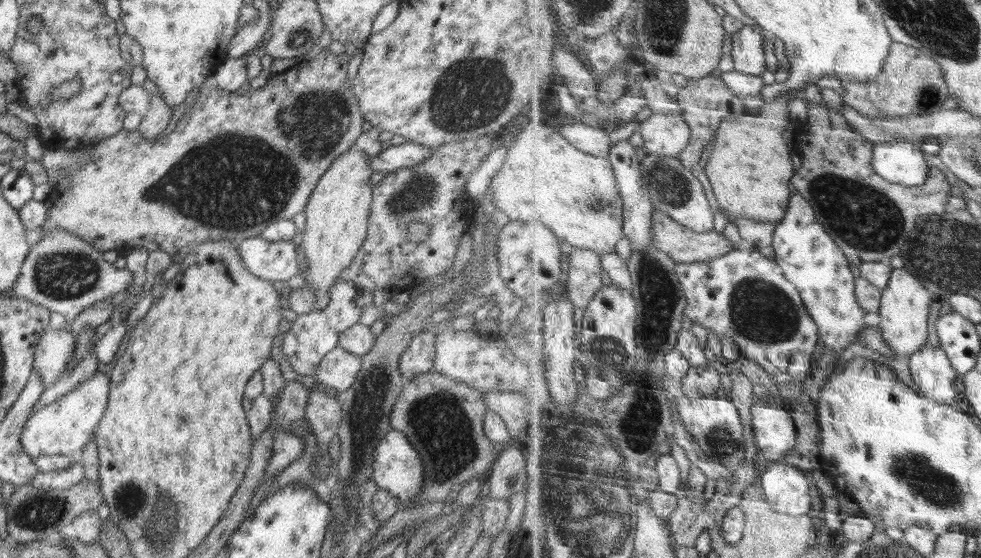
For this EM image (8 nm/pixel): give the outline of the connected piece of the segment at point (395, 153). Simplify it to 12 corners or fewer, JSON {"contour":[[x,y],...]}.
{"contour":[[404,143],[369,157],[373,172],[384,175],[414,166],[434,148]]}

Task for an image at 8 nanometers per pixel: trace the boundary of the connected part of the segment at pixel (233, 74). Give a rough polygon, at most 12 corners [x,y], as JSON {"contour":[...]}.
{"contour":[[245,57],[224,58],[210,83],[235,92],[247,84]]}

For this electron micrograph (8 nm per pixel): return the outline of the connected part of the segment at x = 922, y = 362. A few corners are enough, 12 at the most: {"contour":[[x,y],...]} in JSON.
{"contour":[[926,346],[909,364],[927,397],[950,405],[958,370],[944,348]]}

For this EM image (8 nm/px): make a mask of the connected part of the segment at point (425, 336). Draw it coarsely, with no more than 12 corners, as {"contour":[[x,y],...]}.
{"contour":[[433,329],[414,334],[400,356],[406,379],[428,373],[436,360]]}

